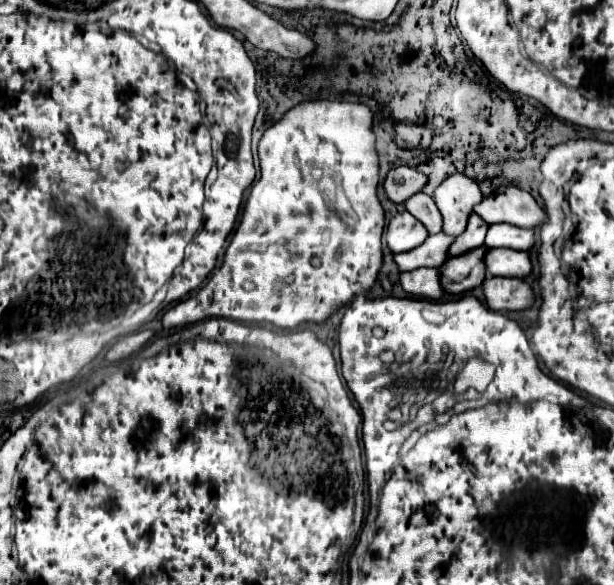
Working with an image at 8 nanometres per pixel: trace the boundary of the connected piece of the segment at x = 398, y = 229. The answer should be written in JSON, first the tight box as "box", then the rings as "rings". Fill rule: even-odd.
{"box":[386,212,428,254],"rings":[[[402,212],[396,214],[386,230],[386,242],[388,248],[398,254],[398,252],[408,252],[416,246],[420,246],[428,238],[428,232],[424,230],[424,224],[418,222],[412,214]]]}

